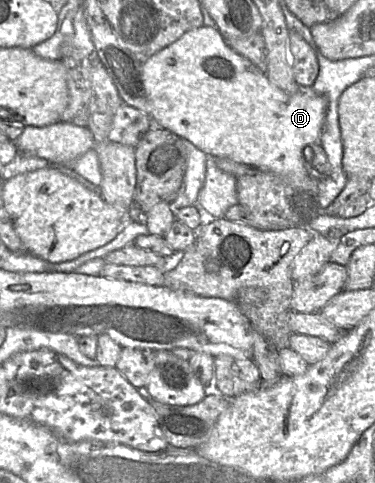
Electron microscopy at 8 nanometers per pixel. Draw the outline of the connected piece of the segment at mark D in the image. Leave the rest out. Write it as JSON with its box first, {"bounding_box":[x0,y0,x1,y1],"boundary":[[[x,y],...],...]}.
{"bounding_box":[142,26,328,201],"boundary":[[[202,26],[186,32],[177,41],[153,55],[149,60],[142,64],[142,77],[152,107],[151,119],[155,125],[173,132],[182,139],[190,141],[207,155],[228,158],[235,162],[243,163],[260,170],[279,174],[284,177],[293,188],[300,188],[302,191],[315,197],[317,201],[318,180],[305,162],[303,150],[306,146],[312,143],[320,142],[320,135],[325,120],[328,102],[324,96],[315,93],[312,87],[300,87],[299,91],[293,95],[283,92],[268,80],[265,73],[261,72],[249,60],[233,51],[227,45],[227,41],[222,37],[216,27],[207,26]]]}

